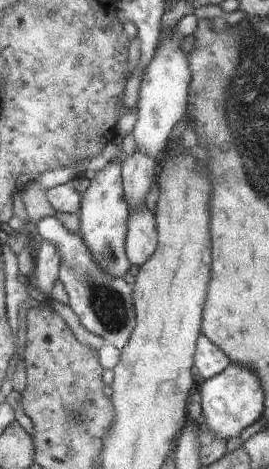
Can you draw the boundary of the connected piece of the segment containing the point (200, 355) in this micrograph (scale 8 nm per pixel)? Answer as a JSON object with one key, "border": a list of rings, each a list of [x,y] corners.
{"border":[[[201,334],[195,344],[193,363],[198,369],[197,380],[201,382],[219,375],[232,362],[226,353],[223,353],[210,339]]]}

